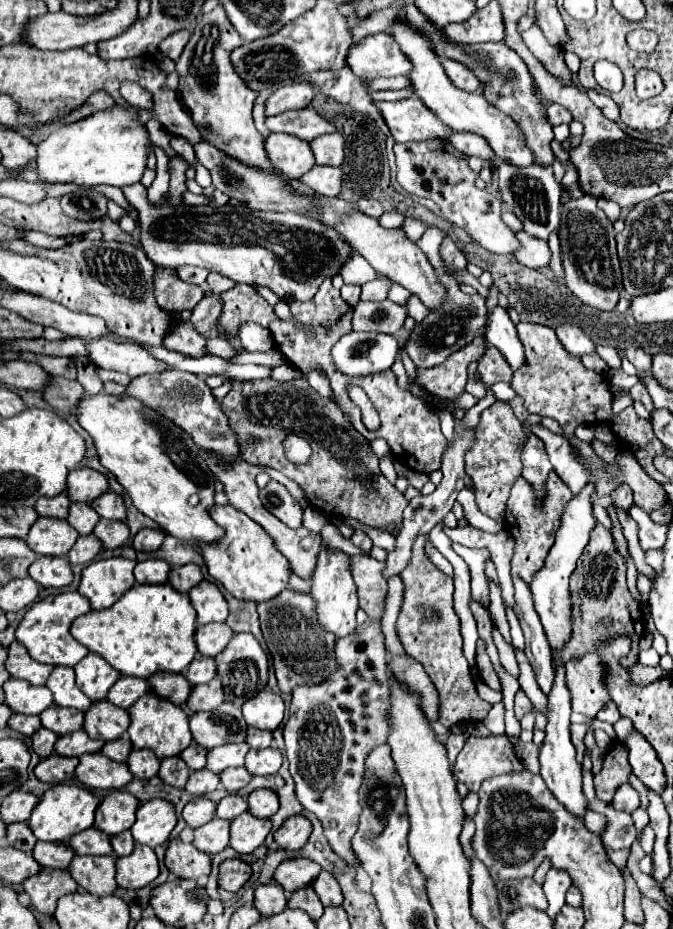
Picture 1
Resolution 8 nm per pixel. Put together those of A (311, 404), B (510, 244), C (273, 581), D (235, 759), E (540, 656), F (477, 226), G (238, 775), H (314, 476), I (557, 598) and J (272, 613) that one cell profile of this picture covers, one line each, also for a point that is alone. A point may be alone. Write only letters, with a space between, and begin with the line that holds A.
A H
B F
C
D
E
G
I
J

